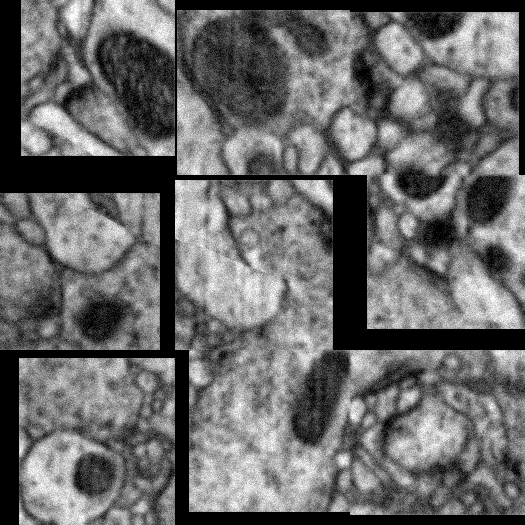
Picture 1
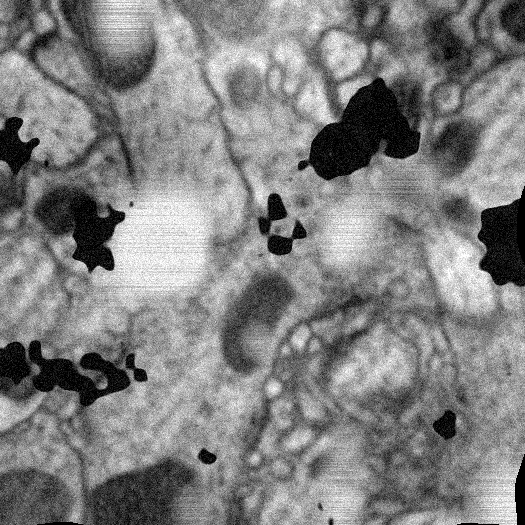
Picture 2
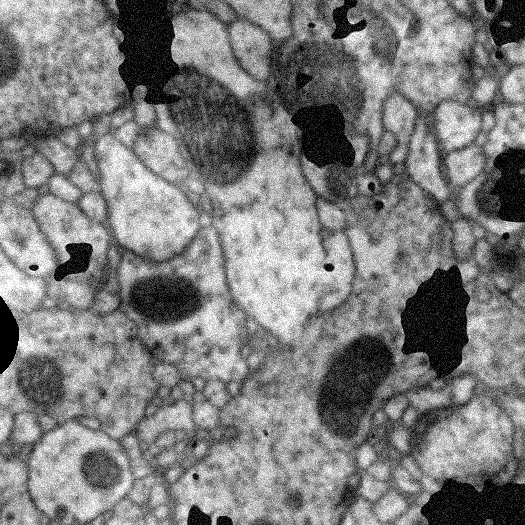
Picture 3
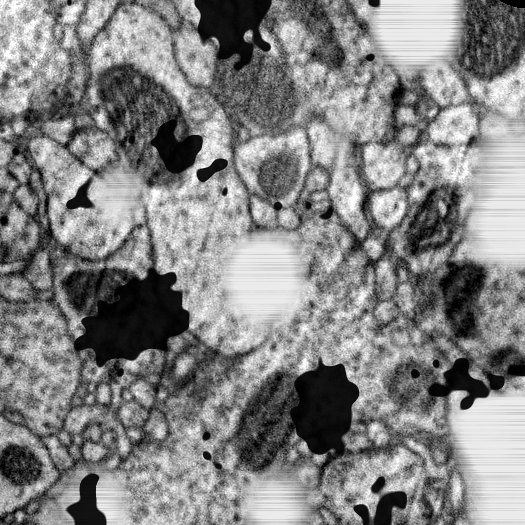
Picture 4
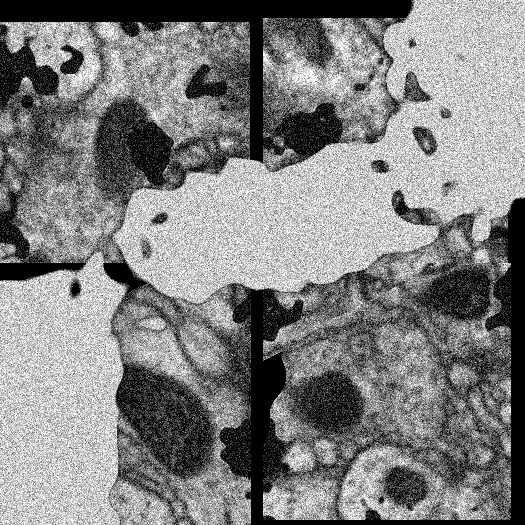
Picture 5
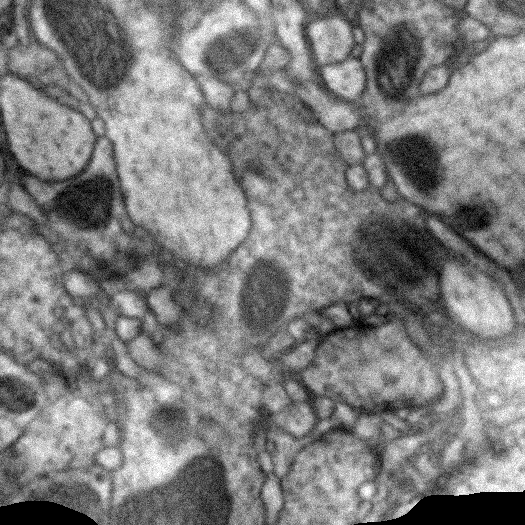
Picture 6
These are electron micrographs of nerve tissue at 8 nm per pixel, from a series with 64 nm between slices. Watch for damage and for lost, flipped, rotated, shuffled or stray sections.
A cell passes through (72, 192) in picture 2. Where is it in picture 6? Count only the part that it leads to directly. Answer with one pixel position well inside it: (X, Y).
(87, 213)

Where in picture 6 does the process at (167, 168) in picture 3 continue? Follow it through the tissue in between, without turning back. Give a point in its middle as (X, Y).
(31, 62)

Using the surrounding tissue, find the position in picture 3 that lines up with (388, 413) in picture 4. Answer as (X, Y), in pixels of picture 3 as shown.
(472, 369)

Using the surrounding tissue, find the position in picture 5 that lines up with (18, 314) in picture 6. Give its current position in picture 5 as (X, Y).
(401, 407)

